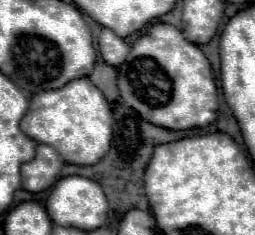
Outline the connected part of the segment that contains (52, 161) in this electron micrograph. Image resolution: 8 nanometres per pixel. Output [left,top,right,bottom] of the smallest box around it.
[22,145,62,193]

